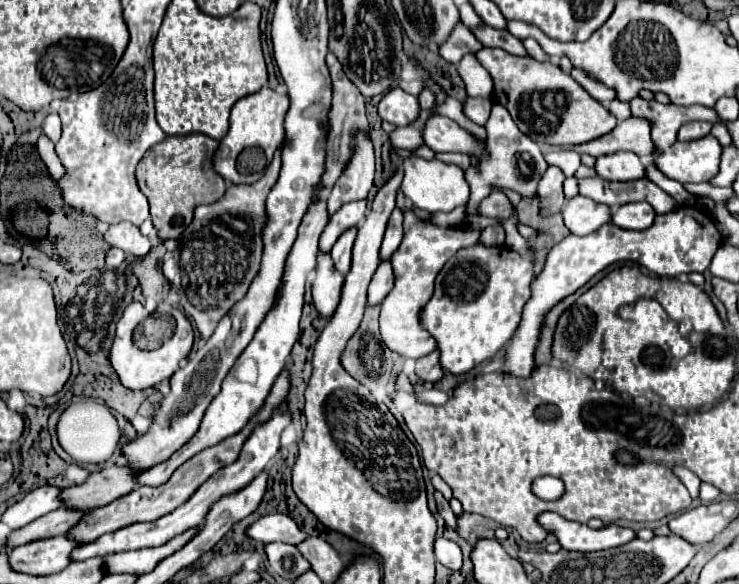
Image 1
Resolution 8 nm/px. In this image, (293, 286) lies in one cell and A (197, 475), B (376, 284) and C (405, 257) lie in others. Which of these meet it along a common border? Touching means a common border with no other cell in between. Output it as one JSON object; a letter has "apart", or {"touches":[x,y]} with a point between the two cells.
{"A":{"touches":[220,442]},"B":"apart","C":"apart"}

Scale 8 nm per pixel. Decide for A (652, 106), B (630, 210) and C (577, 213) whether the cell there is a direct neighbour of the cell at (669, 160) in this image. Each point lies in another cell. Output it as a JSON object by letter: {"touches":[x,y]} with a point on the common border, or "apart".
{"A":{"touches":[665,149]},"B":"apart","C":"apart"}

